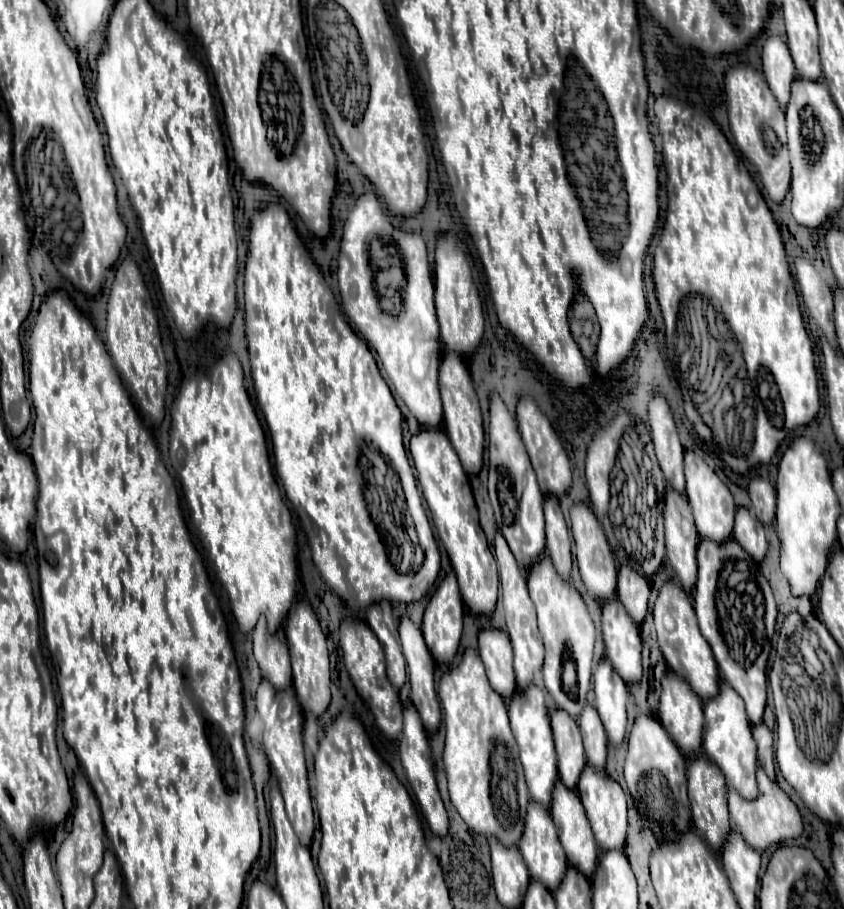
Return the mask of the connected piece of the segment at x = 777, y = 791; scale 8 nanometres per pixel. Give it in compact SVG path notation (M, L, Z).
M761 767L757 769L757 783L759 783L759 797L755 801L745 801L737 791L729 789L729 815L733 829L751 845L755 851L765 851L769 845L779 843L783 839L795 839L803 833L803 821L795 807L795 803L783 793L783 789L771 781Z

